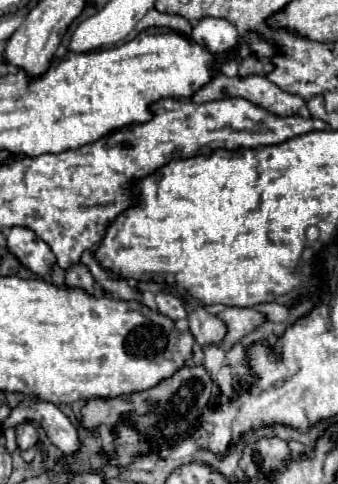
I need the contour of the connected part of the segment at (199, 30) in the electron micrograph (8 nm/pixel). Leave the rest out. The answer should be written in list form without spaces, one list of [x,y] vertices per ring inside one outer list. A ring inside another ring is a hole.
[[[202,18],[192,28],[192,40],[200,42],[206,50],[212,50],[212,54],[224,54],[224,50],[232,50],[232,46],[240,42],[240,36],[228,20]]]

